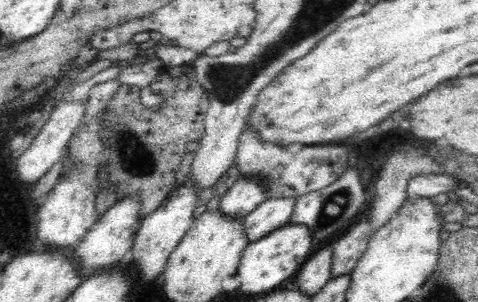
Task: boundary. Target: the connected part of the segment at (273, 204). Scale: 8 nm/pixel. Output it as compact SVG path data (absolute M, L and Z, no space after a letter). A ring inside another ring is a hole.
M291 196L269 198L243 218L249 243L267 236L269 232L289 221L296 203L296 198Z

